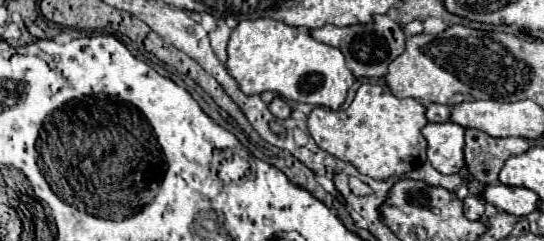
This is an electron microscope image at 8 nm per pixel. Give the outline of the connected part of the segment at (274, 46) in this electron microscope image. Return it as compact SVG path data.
M272 18L244 20L232 30L226 66L244 94L272 90L288 100L326 106L332 110L342 106L348 88L354 84L354 76L346 68L344 56L338 48L322 44L308 32Z

